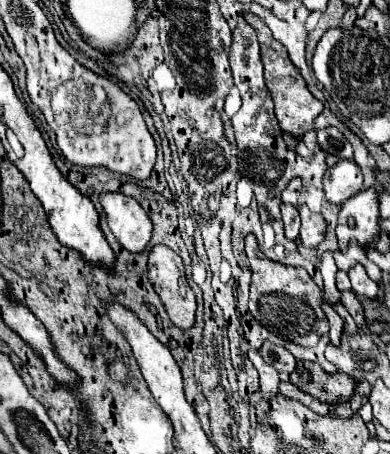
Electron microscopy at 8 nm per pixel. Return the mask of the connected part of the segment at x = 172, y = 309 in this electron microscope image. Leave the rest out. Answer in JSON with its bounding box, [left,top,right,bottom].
[149,245,195,329]

